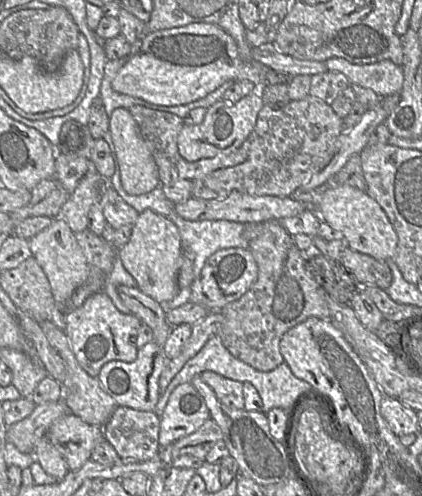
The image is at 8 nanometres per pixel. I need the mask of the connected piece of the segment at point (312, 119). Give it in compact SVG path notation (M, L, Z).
M308 95L301 100L291 100L281 109L272 109L264 105L258 114L253 131L240 147L247 152L247 159L236 166L217 169L192 180L192 197L222 199L234 191L254 196L291 196L330 160L334 144L342 132L343 119L334 112L330 104L314 96Z

